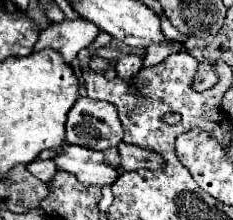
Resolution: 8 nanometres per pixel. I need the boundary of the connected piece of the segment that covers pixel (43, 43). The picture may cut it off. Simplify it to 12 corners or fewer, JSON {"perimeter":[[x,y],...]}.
{"perimeter":[[63,20],[39,34],[33,52],[53,48],[71,64],[99,28]]}

